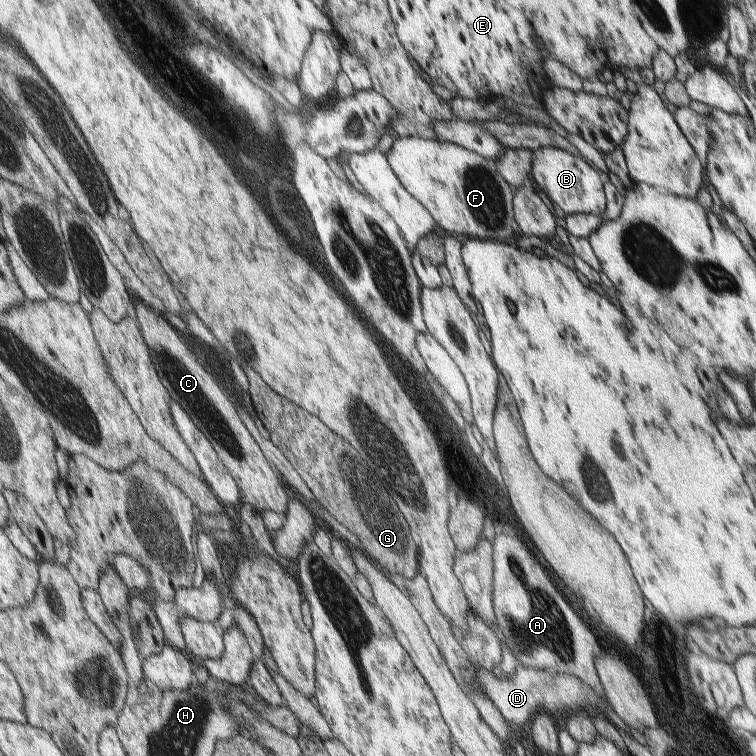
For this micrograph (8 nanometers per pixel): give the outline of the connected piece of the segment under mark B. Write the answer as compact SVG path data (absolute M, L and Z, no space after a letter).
M540 147L532 151L531 174L540 190L556 203L566 216L572 214L593 214L601 217L606 208L600 174L582 158L561 148Z

